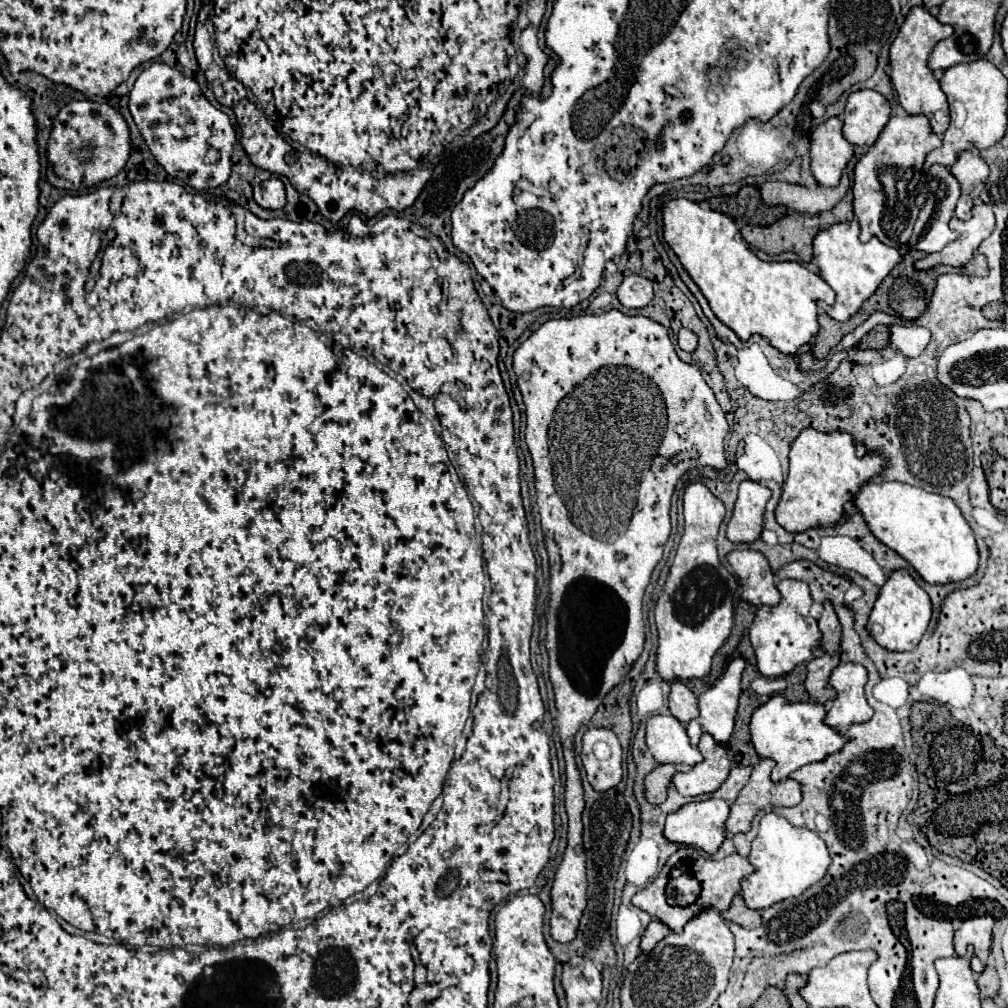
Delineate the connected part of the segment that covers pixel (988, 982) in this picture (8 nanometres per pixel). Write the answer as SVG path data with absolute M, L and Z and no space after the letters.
M992 964L986 966L986 970L978 978L978 988L984 998L994 998L1000 990L1000 978L996 974L996 968Z

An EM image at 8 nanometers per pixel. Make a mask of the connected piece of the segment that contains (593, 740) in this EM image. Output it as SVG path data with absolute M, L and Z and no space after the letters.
M590 728L584 732L582 764L590 786L596 792L608 792L622 780L622 746L608 728Z

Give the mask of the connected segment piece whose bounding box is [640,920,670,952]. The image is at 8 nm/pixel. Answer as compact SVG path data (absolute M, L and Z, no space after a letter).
M652 920L642 936L642 942L640 942L640 948L642 952L650 952L662 938L666 938L670 934L670 928L666 924L662 924L660 920Z

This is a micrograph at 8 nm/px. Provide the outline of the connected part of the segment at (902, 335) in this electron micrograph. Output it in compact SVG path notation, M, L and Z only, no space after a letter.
M890 326L890 344L908 358L920 356L928 346L930 338L930 330L922 326Z

